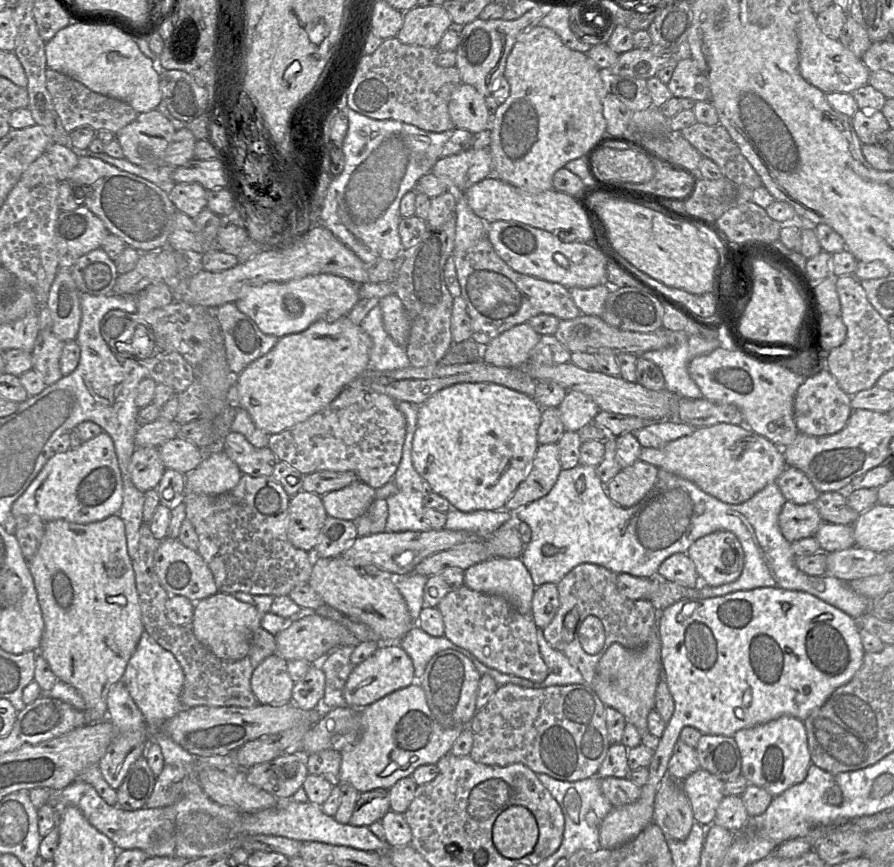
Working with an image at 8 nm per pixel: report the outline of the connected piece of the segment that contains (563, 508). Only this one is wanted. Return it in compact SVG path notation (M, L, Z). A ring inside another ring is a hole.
M578 464L568 470L562 469L554 487L546 496L518 511L511 512L516 512L519 520L528 524L531 529L531 541L525 545L520 559L529 571L536 587L545 583L558 584L566 574L582 563L596 564L616 574L625 573L635 577L658 578L656 575L660 565L671 555L687 553L690 546L703 536L716 531L729 531L738 538L744 550L744 568L740 577L734 582L717 587L700 584L695 590L694 598L706 599L736 591L774 587L809 593L840 609L853 619L871 613L872 601L856 593L849 582L829 575L809 576L797 568L796 556L793 554L791 544L782 535L778 524L778 517L785 503L786 499L776 483L768 484L741 504L727 504L705 493L695 483L658 469L658 478L652 490L638 504L623 508L609 498L606 485L599 479L596 467ZM581 477L584 478L586 485L583 492L578 492L576 482ZM546 544L553 545L558 552L552 556L544 556L542 547Z

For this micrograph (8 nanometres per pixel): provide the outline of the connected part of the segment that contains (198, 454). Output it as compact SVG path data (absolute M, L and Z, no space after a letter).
M178 438L159 446L160 458L166 469L176 470L184 475L193 471L204 459L204 450Z

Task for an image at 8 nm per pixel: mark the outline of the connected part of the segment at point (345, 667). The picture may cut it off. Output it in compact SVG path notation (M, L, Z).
M355 646L338 647L323 659L318 665L325 674L325 692L321 707L323 710L332 710L346 706L343 690L354 665L350 657Z

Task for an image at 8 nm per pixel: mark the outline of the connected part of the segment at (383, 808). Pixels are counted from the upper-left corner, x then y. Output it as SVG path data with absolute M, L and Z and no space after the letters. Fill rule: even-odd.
M374 789L360 793L349 823L353 826L367 826L381 821L390 810L389 790Z

